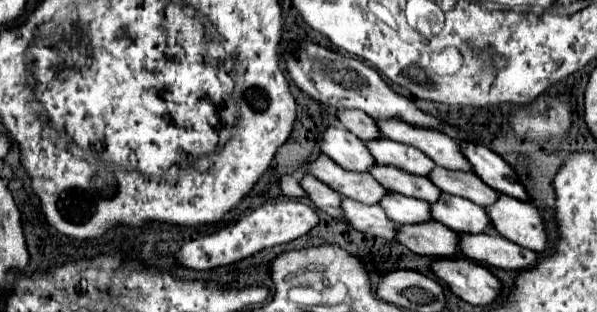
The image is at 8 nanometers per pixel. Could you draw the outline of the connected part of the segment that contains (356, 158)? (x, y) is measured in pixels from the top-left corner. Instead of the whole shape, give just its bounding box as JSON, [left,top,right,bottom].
[320,127,376,173]

